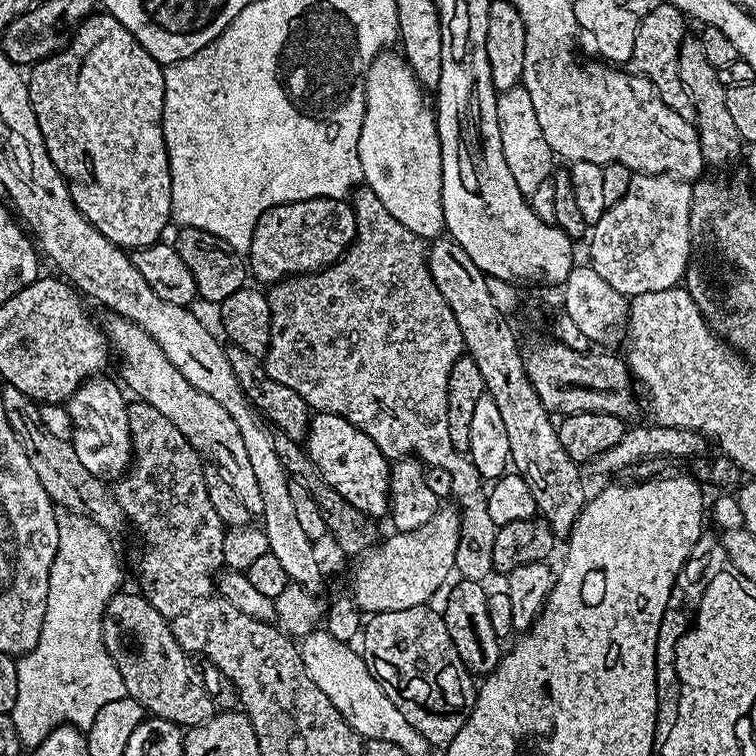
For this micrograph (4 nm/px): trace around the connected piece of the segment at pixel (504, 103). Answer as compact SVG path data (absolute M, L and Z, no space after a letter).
M517 86L499 93L496 98L498 106L498 130L502 130L502 154L506 154L506 166L510 166L510 174L514 174L514 182L518 182L518 190L529 198L542 186L542 182L550 179L554 165L554 153L542 135L542 126L538 126L538 114L534 114L534 102L530 102L530 94L522 86Z

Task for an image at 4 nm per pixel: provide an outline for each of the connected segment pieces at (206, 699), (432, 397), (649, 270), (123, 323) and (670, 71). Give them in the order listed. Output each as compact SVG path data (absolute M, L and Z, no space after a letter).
M121 590L110 598L102 618L102 638L110 658L116 663L118 674L122 674L122 682L126 682L128 695L139 702L145 713L169 720L183 726L193 728L195 724L206 722L214 715L214 705L208 691L204 688L203 679L192 669L189 653L176 641L170 630L168 620L154 610L154 606L143 594L136 596L127 590Z
M367 186L357 187L350 197L350 203L356 219L356 237L352 239L352 244L345 250L344 255L333 262L330 267L323 268L321 272L306 272L289 276L287 280L279 280L278 283L267 289L266 295L270 306L270 346L268 352L262 357L264 369L266 374L270 374L270 378L274 378L274 382L282 382L282 386L290 386L290 390L302 394L309 409L338 414L342 418L346 418L346 422L358 426L358 430L367 434L389 461L395 462L401 458L415 457L428 468L441 467L448 470L453 482L451 499L457 500L455 503L462 513L455 571L460 572L459 575L465 580L487 581L487 576L493 575L494 572L494 538L498 525L494 522L494 518L490 518L485 481L481 480L471 459L465 453L454 450L454 442L450 442L450 425L446 419L450 370L454 370L454 362L458 362L466 352L462 330L458 326L458 318L454 318L454 310L450 310L450 306L446 306L446 298L442 298L442 294L438 294L438 286L434 286L434 278L428 269L428 248L425 237L414 234L414 230L406 230L406 226L402 226L402 222L398 222L398 218L394 218L394 214L390 214L390 210L386 210L386 206L382 206L378 194L374 194L374 190L370 190Z
M655 172L633 175L625 197L607 205L602 218L591 225L590 267L602 282L610 282L610 286L625 298L677 287L694 260L690 234L691 205L692 184L689 181Z
M115 314L103 321L104 335L113 353L120 352L120 376L123 387L132 392L137 401L154 406L158 414L170 418L180 433L195 446L201 457L212 459L211 463L219 468L222 475L234 486L238 498L242 498L246 510L253 517L262 517L262 490L258 490L258 478L254 478L254 469L250 467L250 457L246 454L246 445L242 443L242 434L238 434L238 426L234 426L234 418L226 414L210 394L202 394L162 354L162 350L146 330L142 330L134 322Z
M659 2L641 19L640 28L637 30L637 37L634 38L633 54L630 61L631 71L637 76L644 76L658 90L658 94L682 118L695 121L696 111L694 102L688 93L688 87L678 78L678 54L680 44L685 38L684 29L686 17L674 6L666 2Z

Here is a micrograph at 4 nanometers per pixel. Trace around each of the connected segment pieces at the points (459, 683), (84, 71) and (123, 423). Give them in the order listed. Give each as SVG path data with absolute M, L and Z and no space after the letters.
M419 604L410 610L394 610L393 612L378 612L372 620L363 625L362 655L368 662L368 669L379 680L382 690L386 690L386 698L402 710L402 718L414 726L428 740L429 745L448 745L451 740L466 726L476 704L477 685L467 666L458 658L458 650L454 650L454 642L450 642L450 630L446 630L446 622L439 611L432 606Z
M96 10L76 27L72 41L60 52L31 65L26 79L34 118L38 118L38 130L42 130L44 145L54 166L68 181L70 198L74 206L78 206L78 210L87 218L90 226L98 230L98 234L102 234L122 249L135 250L157 243L163 237L160 235L163 234L164 227L172 220L172 179L170 178L166 138L162 130L162 110L164 109L164 68L162 65L143 48L138 38L134 38L134 34L130 34L130 30L126 30L126 26L122 26L122 22L118 22L118 18L114 18L106 11Z
M101 374L91 377L81 384L80 388L66 402L66 407L72 423L72 448L78 454L78 462L90 470L90 474L101 478L119 478L127 473L132 463L132 439L130 438L130 424L128 422L129 401L124 400L126 392L115 379L107 380L107 375Z

